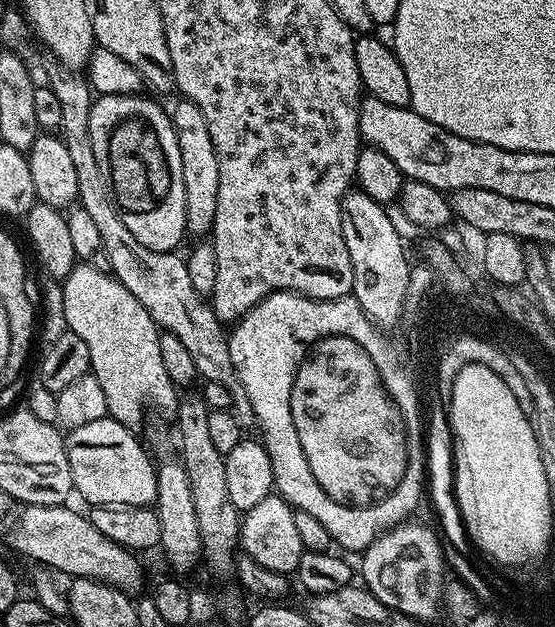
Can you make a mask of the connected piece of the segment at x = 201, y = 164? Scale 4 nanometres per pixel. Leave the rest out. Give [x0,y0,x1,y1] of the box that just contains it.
[169,98,221,236]

